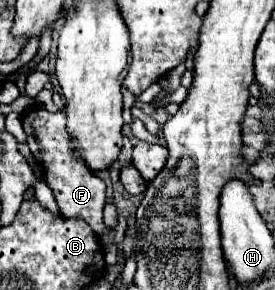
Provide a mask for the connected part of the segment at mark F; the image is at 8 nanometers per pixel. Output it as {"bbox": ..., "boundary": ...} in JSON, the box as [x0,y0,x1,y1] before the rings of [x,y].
{"bbox":[23,108,107,236],"boundary":[[[45,108],[27,110],[23,114],[23,130],[27,134],[27,144],[31,148],[31,154],[43,166],[45,182],[53,190],[53,196],[55,196],[55,202],[59,206],[61,216],[63,218],[79,216],[95,230],[95,234],[101,236],[101,232],[107,230],[107,226],[103,224],[105,182],[101,178],[93,176],[83,166],[83,162],[75,156],[75,150],[71,146],[71,138],[65,130],[65,114],[63,112],[53,114],[53,112],[47,112]]]}

